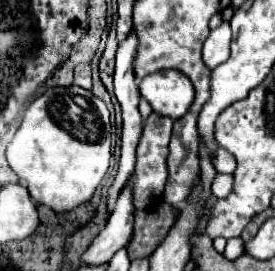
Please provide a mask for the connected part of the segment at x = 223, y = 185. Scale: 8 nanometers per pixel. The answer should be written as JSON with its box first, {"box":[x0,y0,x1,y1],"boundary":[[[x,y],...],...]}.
{"box":[212,173,234,197],"boundary":[[[217,173],[212,183],[214,197],[226,197],[232,191],[234,178],[232,174]]]}

